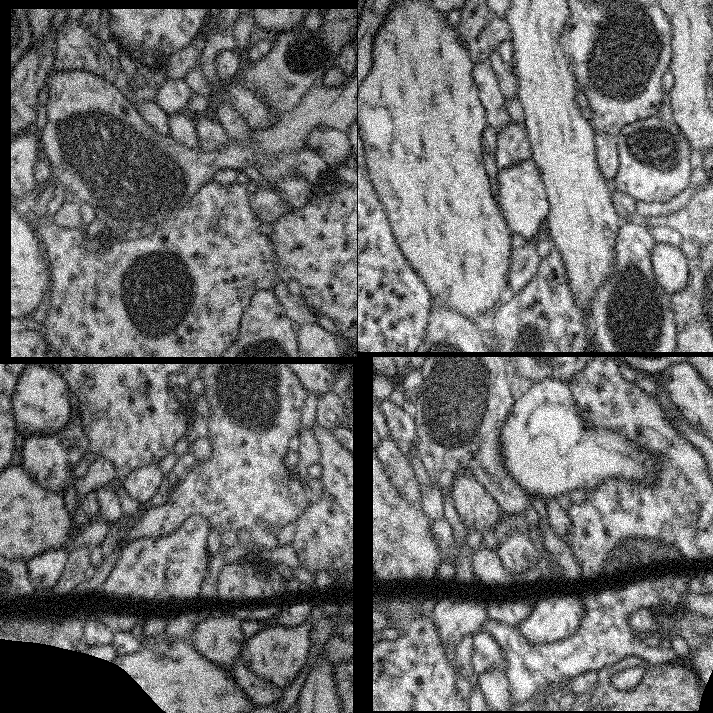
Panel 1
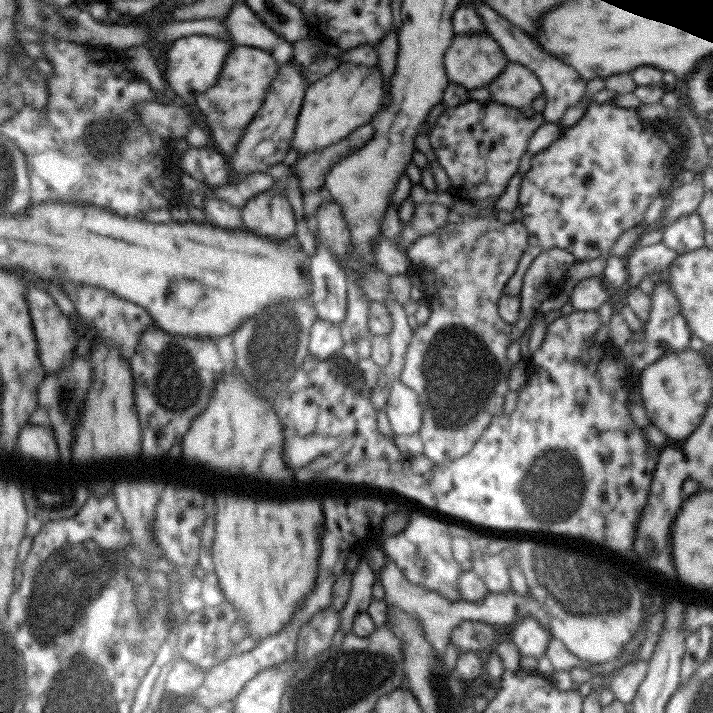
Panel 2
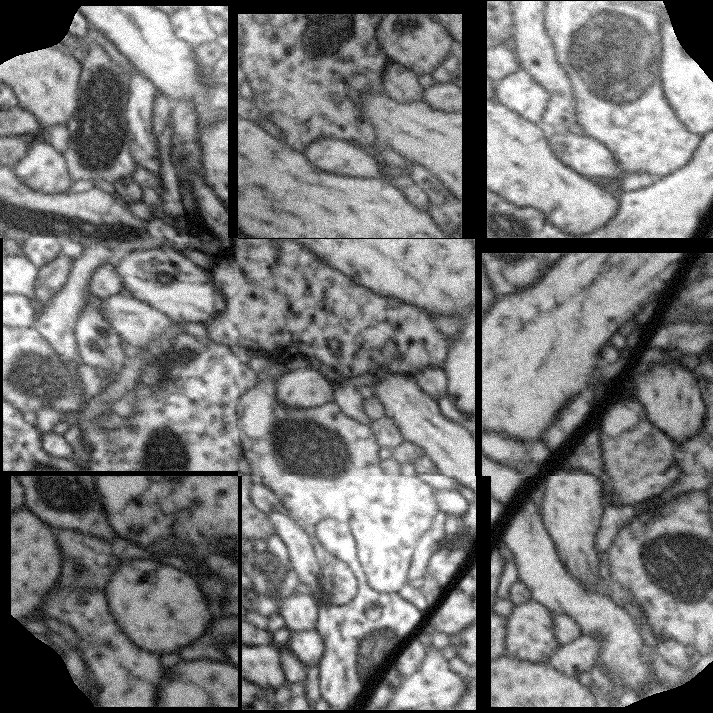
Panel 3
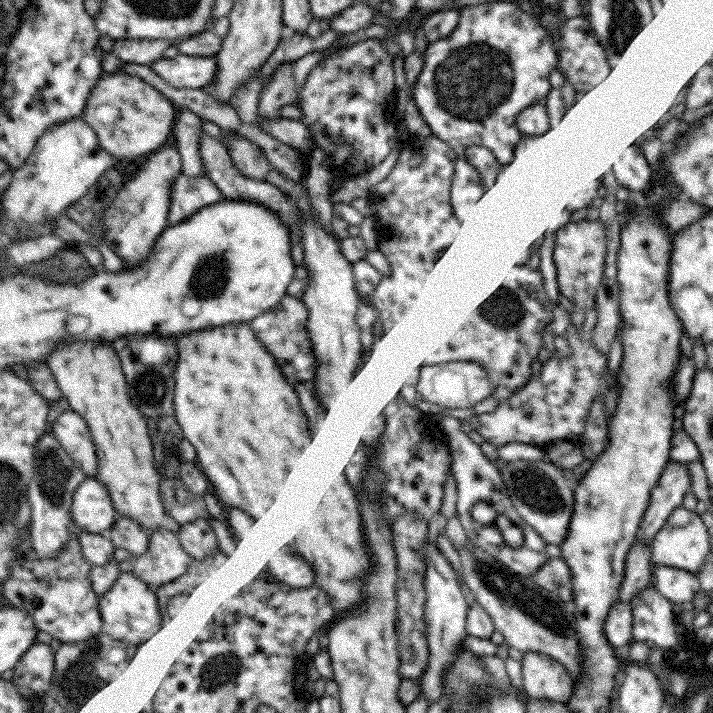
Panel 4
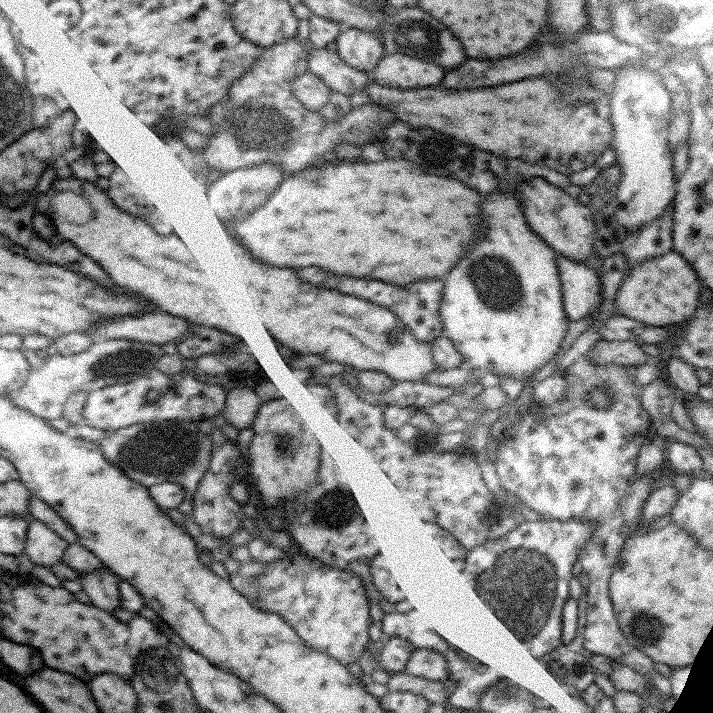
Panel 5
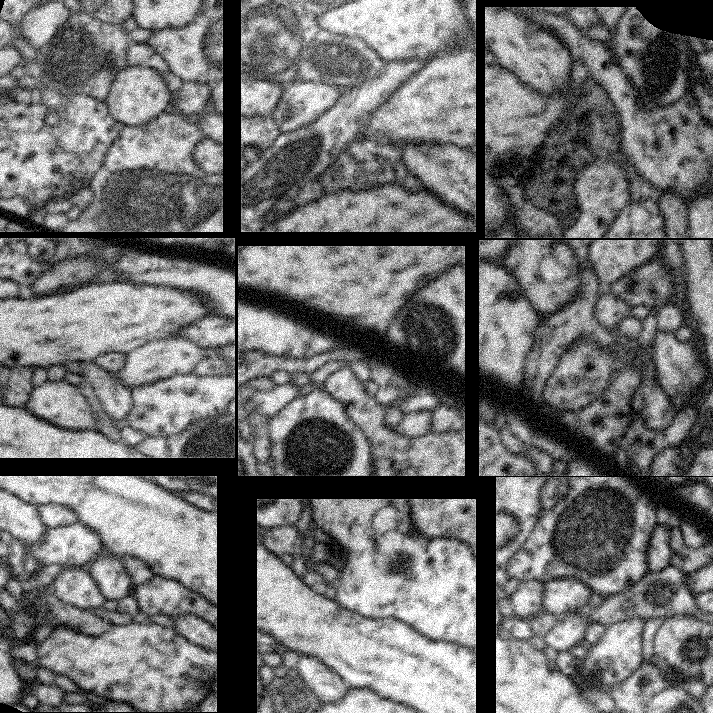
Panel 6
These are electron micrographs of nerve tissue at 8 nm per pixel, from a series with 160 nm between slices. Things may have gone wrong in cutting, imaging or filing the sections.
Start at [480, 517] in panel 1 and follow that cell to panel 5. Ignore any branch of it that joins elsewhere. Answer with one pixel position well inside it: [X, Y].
[581, 294]

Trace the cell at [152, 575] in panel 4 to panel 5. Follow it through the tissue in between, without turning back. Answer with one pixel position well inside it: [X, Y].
[311, 93]

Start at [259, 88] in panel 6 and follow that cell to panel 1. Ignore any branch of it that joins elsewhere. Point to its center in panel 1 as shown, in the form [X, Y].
[668, 262]

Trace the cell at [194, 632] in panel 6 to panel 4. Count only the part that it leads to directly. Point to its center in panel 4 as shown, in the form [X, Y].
[669, 495]

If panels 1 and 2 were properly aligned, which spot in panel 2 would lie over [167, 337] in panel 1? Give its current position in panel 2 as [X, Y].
[547, 444]

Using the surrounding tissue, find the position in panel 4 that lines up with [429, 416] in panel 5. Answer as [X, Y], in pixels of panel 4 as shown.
[369, 253]

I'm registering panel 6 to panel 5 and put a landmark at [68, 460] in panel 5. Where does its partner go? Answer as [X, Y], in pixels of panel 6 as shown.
[112, 486]

